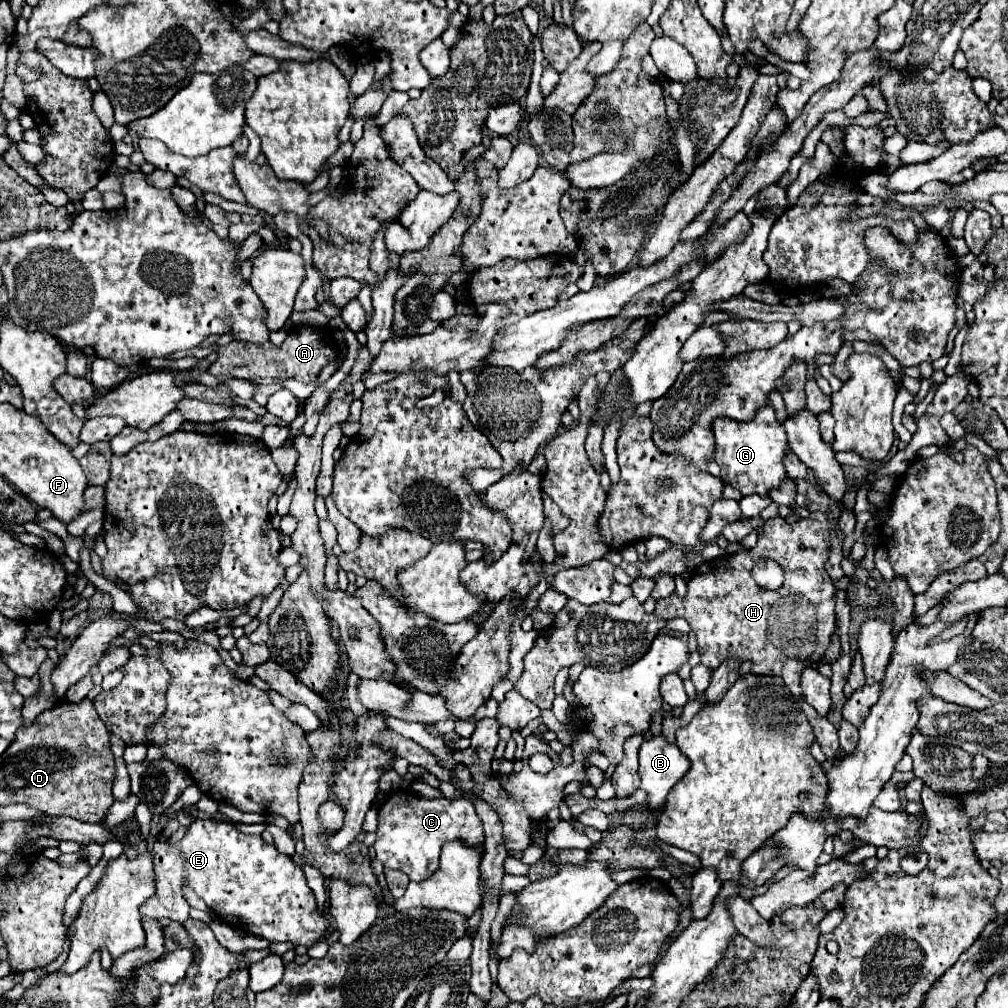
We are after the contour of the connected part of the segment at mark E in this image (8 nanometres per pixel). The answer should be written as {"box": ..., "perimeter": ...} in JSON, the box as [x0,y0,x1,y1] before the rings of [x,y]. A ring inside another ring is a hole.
{"box":[140,819,328,945],"perimeter":[[[196,819],[188,833],[176,843],[162,843],[154,845],[154,879],[158,879],[158,889],[140,913],[154,919],[172,919],[184,923],[188,919],[190,903],[182,895],[182,887],[190,887],[200,899],[206,901],[208,909],[212,909],[224,923],[234,929],[242,929],[246,933],[264,937],[272,943],[278,941],[292,941],[294,945],[312,945],[318,937],[322,937],[328,929],[328,919],[318,915],[318,907],[314,901],[312,889],[306,885],[306,877],[298,865],[288,855],[276,851],[274,845],[266,843],[260,835],[246,835],[236,829],[230,821],[216,821],[216,819]]]}

